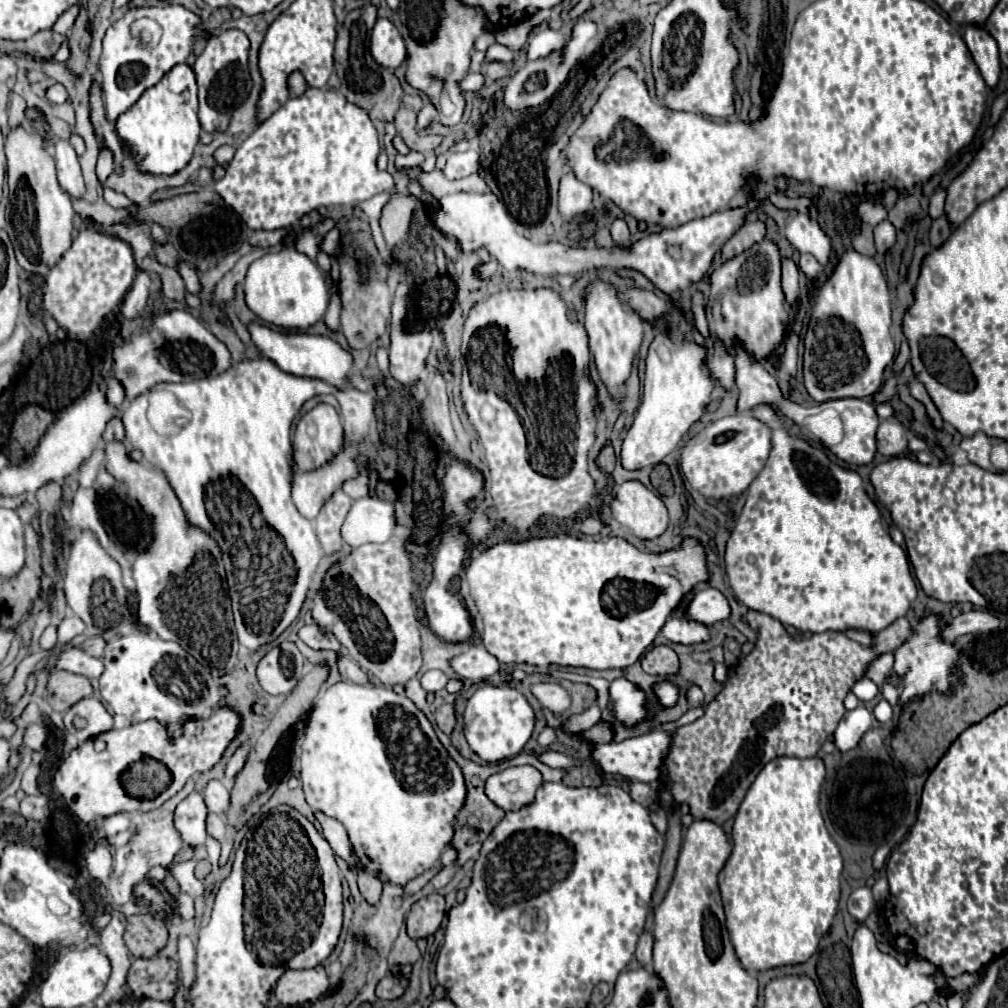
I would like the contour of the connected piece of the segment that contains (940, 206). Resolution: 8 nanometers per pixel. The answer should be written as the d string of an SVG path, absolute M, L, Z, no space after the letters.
M946 189L936 190L929 198L929 206L927 215L932 218L938 218L944 213L944 205L946 199Z

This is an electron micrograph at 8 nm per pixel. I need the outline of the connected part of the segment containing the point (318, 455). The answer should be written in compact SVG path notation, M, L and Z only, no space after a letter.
M317 404L297 422L293 456L299 470L315 470L329 464L339 448L343 448L343 426L333 406Z

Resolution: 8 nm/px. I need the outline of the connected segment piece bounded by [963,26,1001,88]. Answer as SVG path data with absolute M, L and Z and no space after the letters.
M965 26L965 44L979 66L979 72L989 88L995 88L1001 76L1001 62L997 52L997 42L981 26Z

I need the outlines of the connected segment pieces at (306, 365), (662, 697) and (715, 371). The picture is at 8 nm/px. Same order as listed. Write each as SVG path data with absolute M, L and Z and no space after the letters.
M251 322L247 326L247 330L251 334L253 344L263 354L267 354L281 370L295 374L295 376L319 378L319 380L325 380L337 388L347 386L347 376L353 366L353 358L335 340L331 340L327 336L313 336L313 334L285 334L285 332L271 330L269 326L263 326L263 324L255 324L255 322Z
M665 680L665 682L655 684L655 694L657 694L661 706L675 706L675 704L677 704L677 694L679 694L679 690L677 690L675 684L671 684L671 682Z
M727 356L727 360L707 360L707 370L725 390L731 390L735 386L735 362L731 356Z

